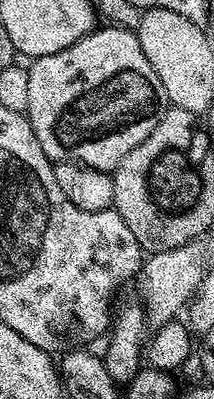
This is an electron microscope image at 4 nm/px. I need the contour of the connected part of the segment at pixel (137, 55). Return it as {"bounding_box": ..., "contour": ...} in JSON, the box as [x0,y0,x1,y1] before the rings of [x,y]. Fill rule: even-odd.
{"bounding_box":[25,24,169,172],"contour":[[[118,24],[105,26],[104,30],[92,30],[61,52],[34,59],[27,70],[29,104],[25,113],[37,136],[37,144],[41,144],[52,163],[79,162],[94,170],[114,172],[121,160],[157,128],[161,116],[169,109],[165,84],[161,84],[161,76],[157,76],[145,52],[141,52],[138,33]]]}

